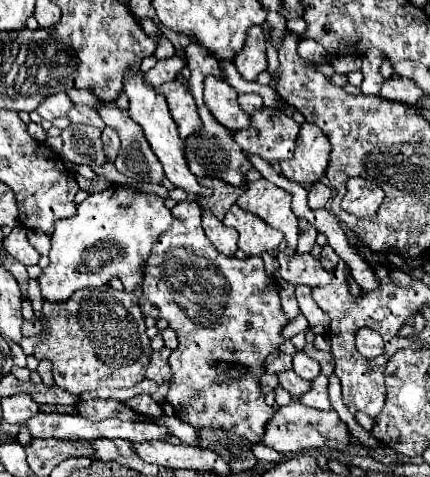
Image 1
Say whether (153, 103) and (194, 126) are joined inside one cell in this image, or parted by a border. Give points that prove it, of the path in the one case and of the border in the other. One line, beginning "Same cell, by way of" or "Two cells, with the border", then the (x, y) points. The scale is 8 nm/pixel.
Two cells, with the border (154, 87), (154, 89), (159, 94), (162, 94), (165, 97), (171, 116), (173, 117), (175, 124), (177, 125), (179, 136), (184, 141)

